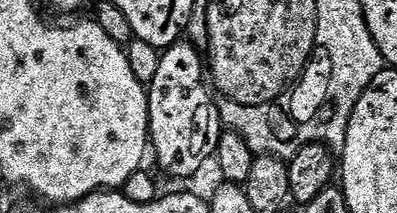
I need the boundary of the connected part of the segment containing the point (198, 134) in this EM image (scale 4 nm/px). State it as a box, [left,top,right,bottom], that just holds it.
[146,40,222,178]

